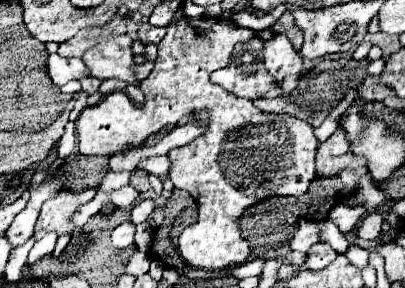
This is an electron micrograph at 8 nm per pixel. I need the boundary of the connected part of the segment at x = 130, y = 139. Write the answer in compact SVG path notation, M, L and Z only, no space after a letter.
M181 17L179 21L171 21L167 25L167 35L159 43L155 67L149 77L145 77L139 85L145 95L145 103L135 105L124 92L117 91L105 96L105 103L81 111L79 119L75 121L79 151L83 155L115 155L143 145L143 141L149 135L157 133L159 127L177 123L185 115L199 115L201 111L207 111L209 123L205 125L205 133L193 139L189 145L171 149L167 153L171 163L169 177L174 187L188 191L199 207L197 223L185 227L179 235L179 253L193 267L223 269L231 265L241 265L249 257L249 243L243 239L239 229L239 217L243 215L243 211L249 205L273 195L303 195L309 189L309 183L315 179L315 149L319 141L315 139L313 127L309 123L293 115L263 113L251 101L239 99L225 91L221 85L209 81L209 75L215 69L227 67L235 45L251 39L253 35L253 29L237 27L233 21L223 17Z

